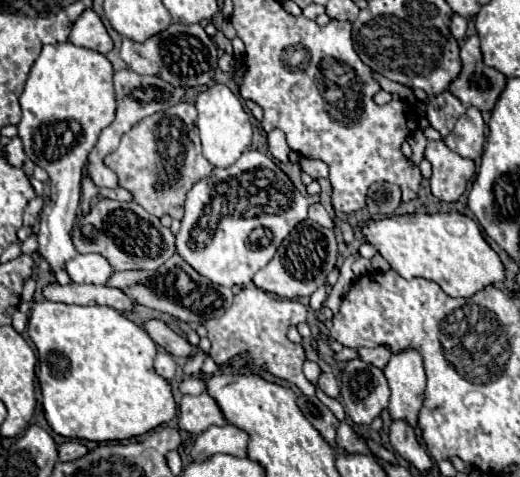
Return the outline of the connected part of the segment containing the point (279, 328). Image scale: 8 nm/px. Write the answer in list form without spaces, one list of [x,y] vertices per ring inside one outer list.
[[[243,287],[235,297],[231,307],[219,319],[209,319],[205,323],[207,339],[211,341],[209,355],[217,363],[229,361],[233,355],[241,351],[251,353],[251,363],[255,367],[263,367],[275,377],[281,377],[289,383],[295,383],[303,395],[315,395],[315,385],[303,375],[301,367],[305,361],[305,353],[301,345],[295,345],[287,339],[287,329],[291,325],[303,323],[307,315],[307,307],[299,301],[289,299],[273,299],[265,291],[257,287]]]

